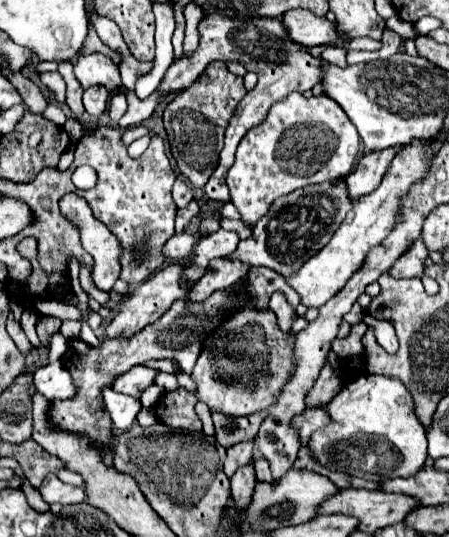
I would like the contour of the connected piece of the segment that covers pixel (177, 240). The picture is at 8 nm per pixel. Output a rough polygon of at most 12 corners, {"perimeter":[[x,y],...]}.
{"perimeter":[[188,232],[174,234],[166,242],[166,259],[188,258],[194,238]]}

